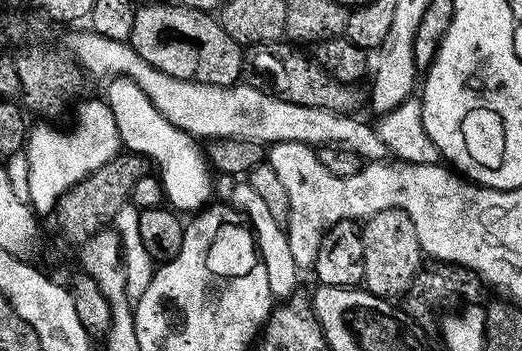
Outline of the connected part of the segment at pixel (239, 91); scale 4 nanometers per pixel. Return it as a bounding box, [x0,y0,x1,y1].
[65,29,388,162]

